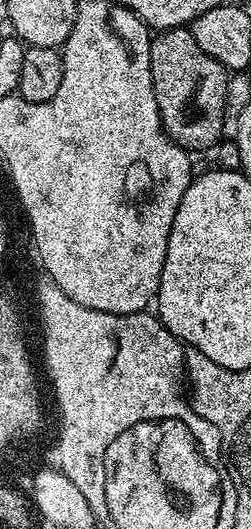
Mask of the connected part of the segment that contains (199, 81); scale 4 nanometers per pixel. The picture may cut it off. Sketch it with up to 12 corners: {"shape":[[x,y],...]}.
{"shape":[[186,27],[150,40],[167,135],[193,153],[223,138],[231,72]]}

